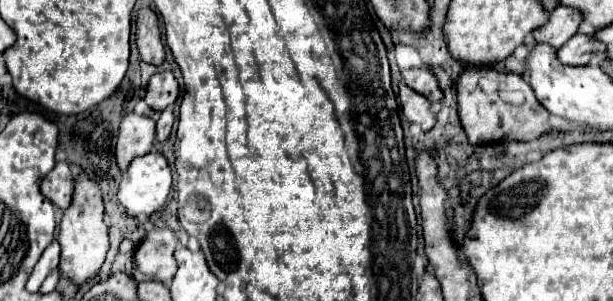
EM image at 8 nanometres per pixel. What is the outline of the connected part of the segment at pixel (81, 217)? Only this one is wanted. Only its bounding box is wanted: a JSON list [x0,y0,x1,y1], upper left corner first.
[58,175,108,285]

